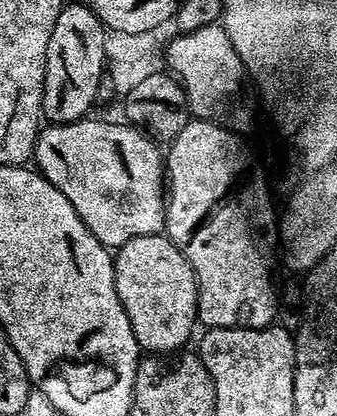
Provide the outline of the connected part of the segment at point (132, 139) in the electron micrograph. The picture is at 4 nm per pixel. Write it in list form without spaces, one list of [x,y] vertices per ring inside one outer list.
[[[89,121],[42,125],[33,149],[36,169],[71,200],[79,220],[105,247],[116,248],[135,236],[162,233],[167,201],[162,147],[136,126]]]

